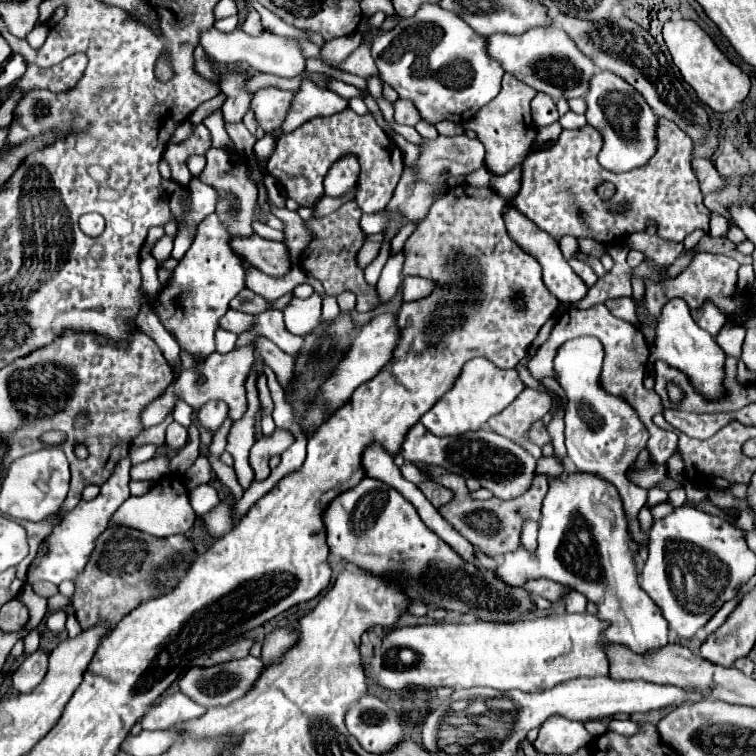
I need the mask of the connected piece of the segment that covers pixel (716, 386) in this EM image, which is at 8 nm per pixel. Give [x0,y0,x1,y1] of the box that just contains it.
[650,298,726,396]

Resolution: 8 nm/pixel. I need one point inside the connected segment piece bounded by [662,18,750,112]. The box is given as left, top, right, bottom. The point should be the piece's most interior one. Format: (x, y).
(718, 83)

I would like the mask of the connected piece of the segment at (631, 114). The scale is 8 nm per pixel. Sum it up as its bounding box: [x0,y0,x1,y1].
[586,72,658,172]

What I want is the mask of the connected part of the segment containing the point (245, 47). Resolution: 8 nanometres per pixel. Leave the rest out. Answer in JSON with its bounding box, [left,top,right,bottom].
[200,28,304,78]

